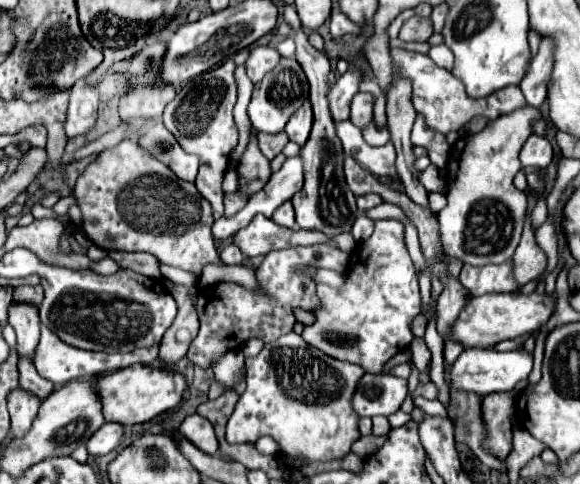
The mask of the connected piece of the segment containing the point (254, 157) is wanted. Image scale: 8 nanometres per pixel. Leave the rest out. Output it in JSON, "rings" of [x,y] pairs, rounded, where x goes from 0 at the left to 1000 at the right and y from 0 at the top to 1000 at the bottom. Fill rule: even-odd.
{"rings":[[[433,287],[412,337],[412,395],[436,403],[440,395],[450,395],[450,386],[459,382],[464,366],[467,366],[467,337],[447,312],[443,291]]]}

